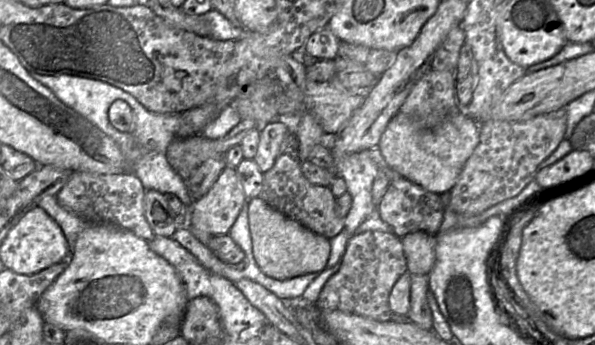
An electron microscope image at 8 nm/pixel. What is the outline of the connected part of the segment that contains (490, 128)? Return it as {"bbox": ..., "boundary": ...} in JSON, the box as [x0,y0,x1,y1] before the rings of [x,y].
{"bbox":[450,108,567,215],"boundary":[[[561,108],[524,122],[488,120],[480,124],[479,144],[450,190],[451,209],[458,214],[477,215],[517,196],[534,180],[539,164],[564,139],[566,123],[567,112],[565,108]]]}

